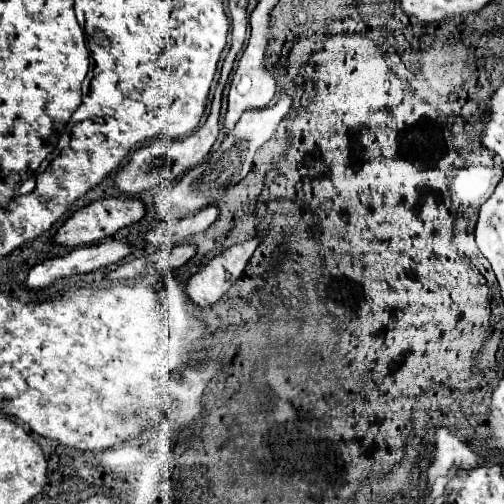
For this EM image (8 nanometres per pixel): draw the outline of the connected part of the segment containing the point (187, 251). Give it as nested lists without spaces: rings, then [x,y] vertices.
[[[178,245],[178,247],[174,247],[170,251],[170,257],[168,257],[170,269],[182,267],[190,257],[194,257],[194,253],[196,253],[196,247],[194,245]]]

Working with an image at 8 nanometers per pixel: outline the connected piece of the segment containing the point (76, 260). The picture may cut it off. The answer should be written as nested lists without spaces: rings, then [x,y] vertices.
[[[108,241],[102,245],[92,247],[76,247],[64,257],[48,259],[36,267],[30,269],[24,287],[28,291],[40,291],[50,287],[56,279],[68,279],[72,275],[84,275],[90,271],[96,271],[100,267],[106,267],[110,263],[118,263],[126,255],[130,255],[130,245],[122,241]]]

